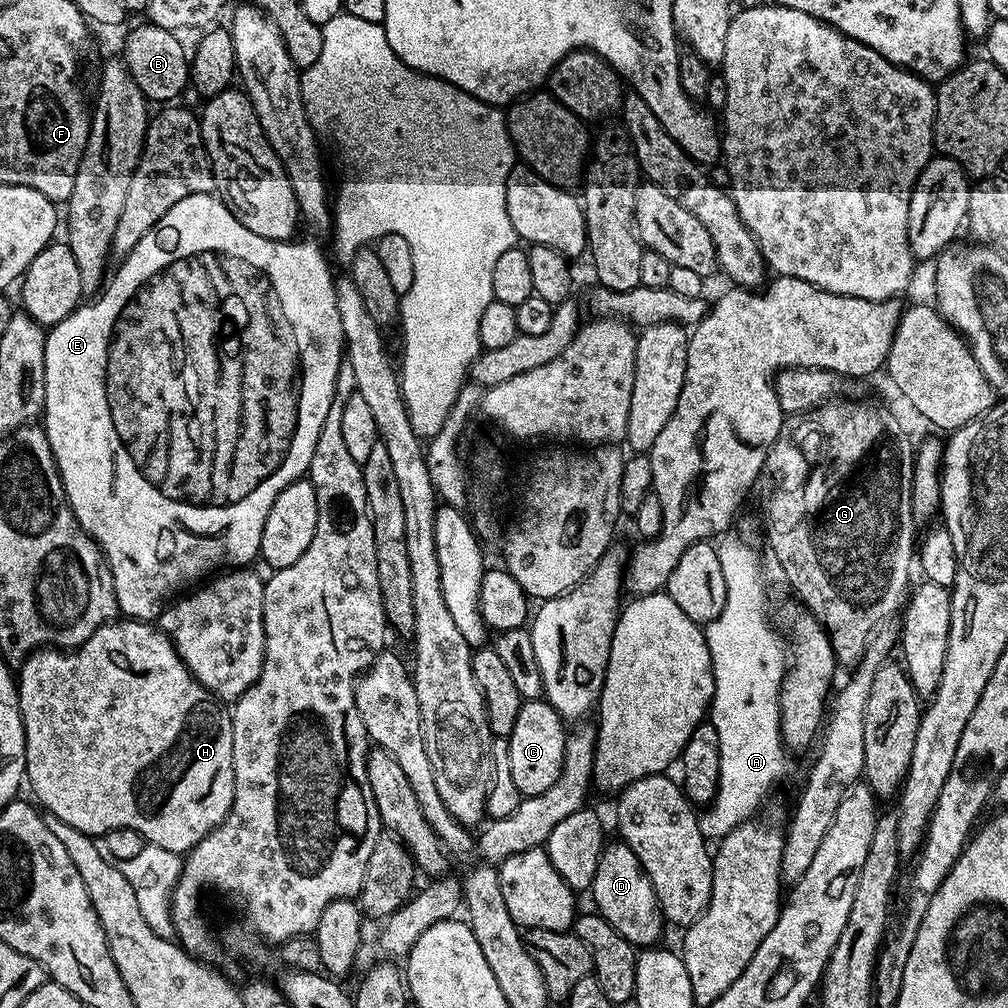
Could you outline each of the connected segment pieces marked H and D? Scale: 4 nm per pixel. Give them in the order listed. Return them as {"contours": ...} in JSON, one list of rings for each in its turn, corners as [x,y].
{"contours":[[[[117,618],[94,630],[94,634],[90,634],[90,638],[86,638],[86,642],[78,648],[41,648],[19,665],[18,691],[26,738],[24,770],[27,787],[32,787],[39,807],[44,812],[62,818],[66,826],[74,826],[74,830],[82,830],[93,838],[102,838],[110,830],[132,828],[135,832],[141,832],[149,844],[162,846],[162,850],[187,854],[198,842],[202,842],[202,838],[206,838],[206,834],[214,831],[228,817],[228,811],[234,802],[232,718],[229,709],[192,677],[170,638],[160,631],[155,623]]],[[[622,842],[615,843],[605,843],[604,851],[600,853],[598,870],[594,874],[594,882],[590,889],[590,897],[592,896],[593,902],[596,903],[595,911],[604,916],[606,922],[610,922],[610,926],[614,926],[614,930],[618,930],[618,934],[622,934],[622,938],[626,938],[633,946],[655,945],[659,941],[656,939],[663,934],[664,928],[666,929],[666,921],[660,913],[654,886],[646,874],[646,870],[642,870],[642,862],[638,862],[634,850],[630,850],[630,846],[626,846]]]]}

